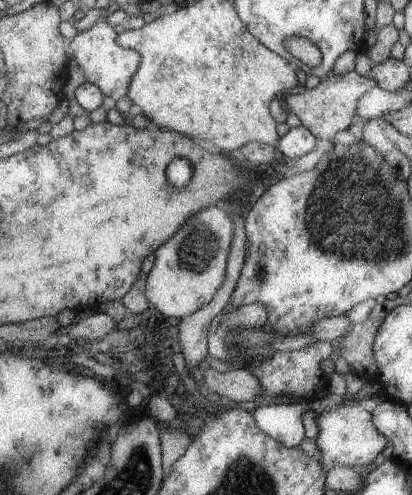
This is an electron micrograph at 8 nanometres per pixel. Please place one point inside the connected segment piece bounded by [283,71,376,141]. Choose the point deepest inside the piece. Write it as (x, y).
(329, 106)

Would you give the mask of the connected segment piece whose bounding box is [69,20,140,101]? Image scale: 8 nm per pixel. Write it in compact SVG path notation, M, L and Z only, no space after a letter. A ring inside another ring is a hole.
M106 20L97 21L88 29L77 33L69 41L69 48L85 79L101 88L105 97L111 97L117 101L125 96L129 81L140 64L140 53L133 49L124 49L118 43L118 34L114 26Z

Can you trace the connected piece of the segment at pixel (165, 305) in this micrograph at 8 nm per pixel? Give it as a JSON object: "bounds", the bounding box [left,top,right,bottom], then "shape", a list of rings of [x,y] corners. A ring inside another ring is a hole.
{"bounds":[144,204,231,318],"shape":[[[218,204],[204,208],[189,218],[154,254],[154,263],[146,275],[144,295],[158,310],[158,318],[183,318],[204,304],[224,282],[231,244],[231,220]]]}

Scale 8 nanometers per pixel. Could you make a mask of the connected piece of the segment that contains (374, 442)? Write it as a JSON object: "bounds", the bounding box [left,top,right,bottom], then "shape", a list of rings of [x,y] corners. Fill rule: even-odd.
{"bounds":[314,403,387,472],"shape":[[[340,403],[329,410],[317,413],[315,424],[318,432],[314,441],[319,449],[319,460],[325,472],[336,464],[346,467],[369,464],[387,442],[385,435],[373,424],[372,413],[357,403]]]}

